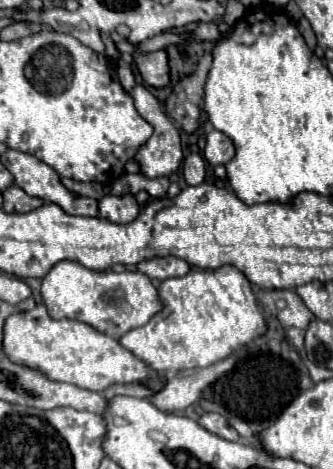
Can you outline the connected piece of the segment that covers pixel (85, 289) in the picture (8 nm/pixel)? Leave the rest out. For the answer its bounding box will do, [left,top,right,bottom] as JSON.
[40,260,163,340]

